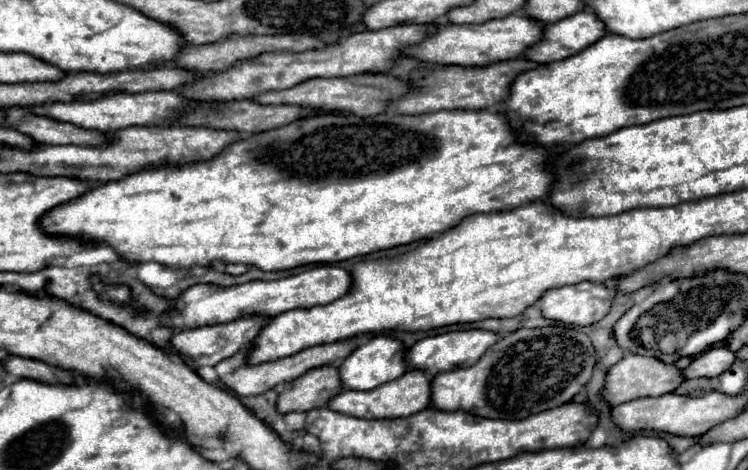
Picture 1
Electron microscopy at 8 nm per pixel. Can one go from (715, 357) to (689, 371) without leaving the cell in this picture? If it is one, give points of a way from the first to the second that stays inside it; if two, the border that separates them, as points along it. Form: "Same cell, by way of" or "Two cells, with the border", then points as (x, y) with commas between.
Same cell, by way of (702, 360)

